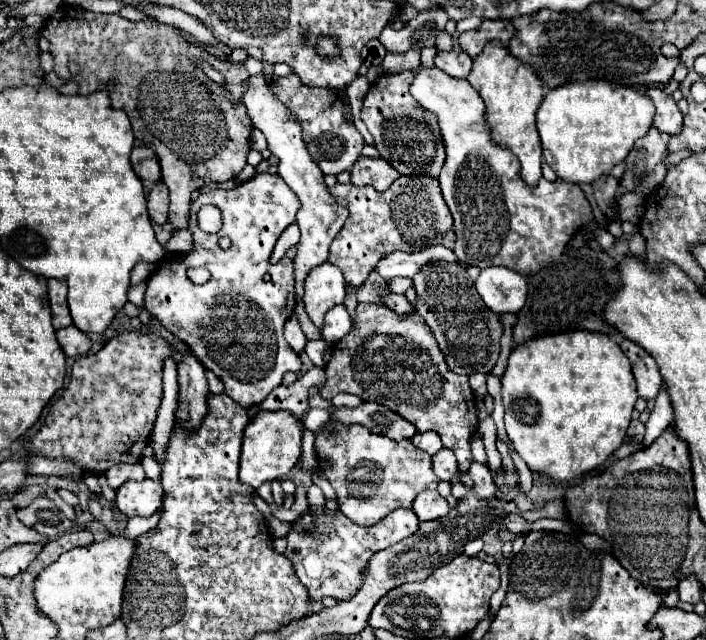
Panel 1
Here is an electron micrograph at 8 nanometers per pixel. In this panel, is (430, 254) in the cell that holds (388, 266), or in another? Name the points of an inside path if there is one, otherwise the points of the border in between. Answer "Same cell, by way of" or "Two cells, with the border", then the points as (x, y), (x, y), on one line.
Same cell, by way of (407, 266), (414, 258)

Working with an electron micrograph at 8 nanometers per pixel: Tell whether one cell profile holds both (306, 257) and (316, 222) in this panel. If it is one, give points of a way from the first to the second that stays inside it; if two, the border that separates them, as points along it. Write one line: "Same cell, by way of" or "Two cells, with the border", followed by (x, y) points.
Same cell, by way of (312, 241)

